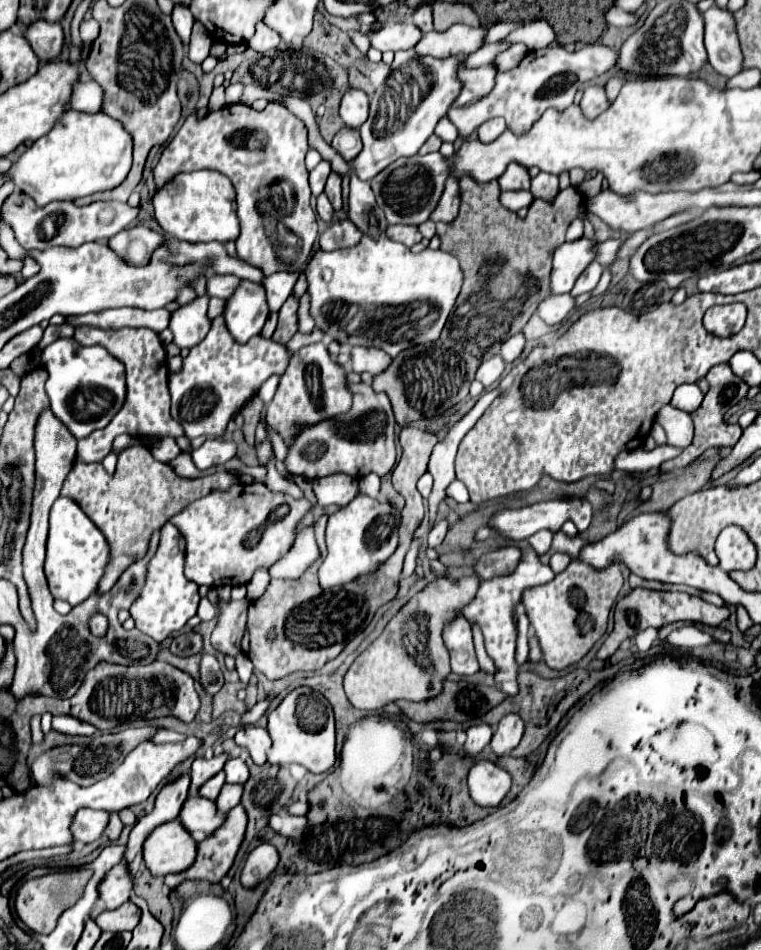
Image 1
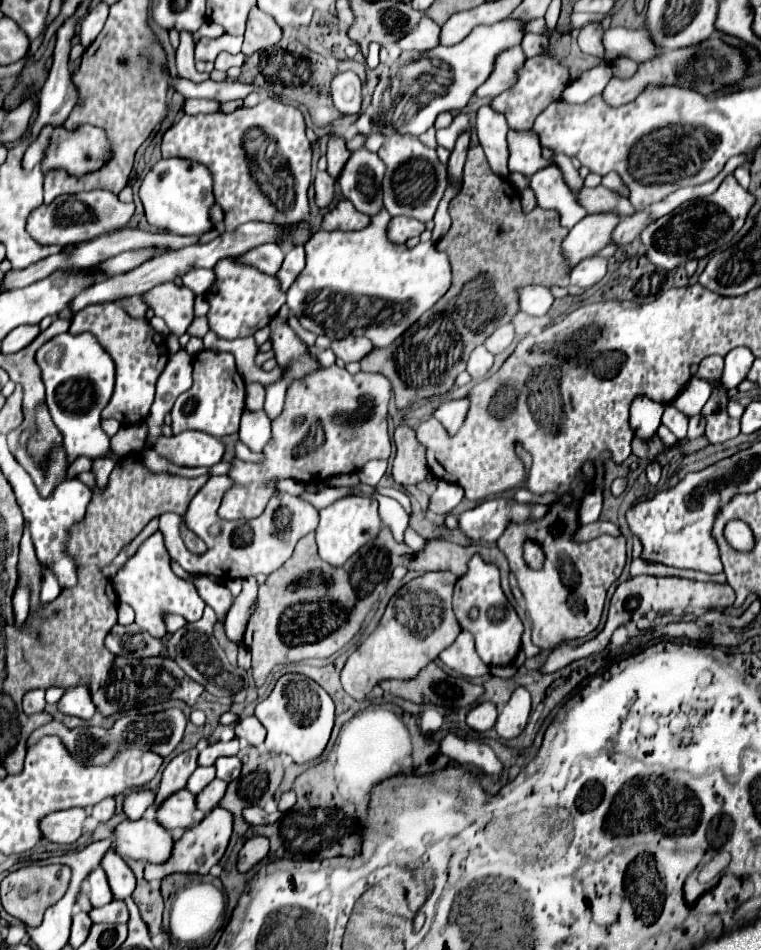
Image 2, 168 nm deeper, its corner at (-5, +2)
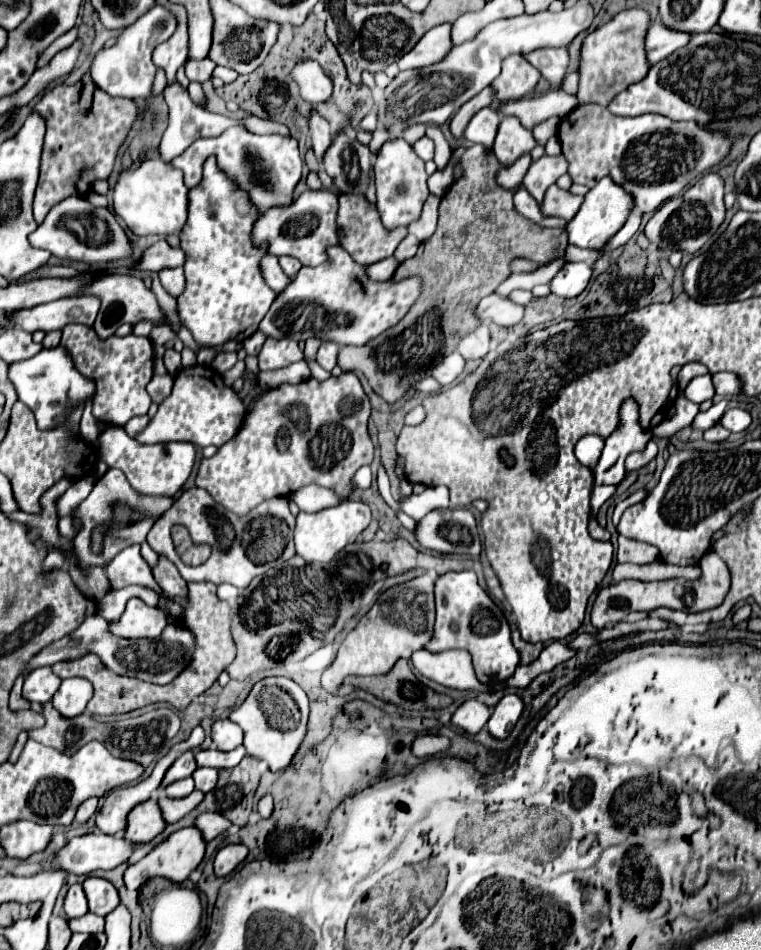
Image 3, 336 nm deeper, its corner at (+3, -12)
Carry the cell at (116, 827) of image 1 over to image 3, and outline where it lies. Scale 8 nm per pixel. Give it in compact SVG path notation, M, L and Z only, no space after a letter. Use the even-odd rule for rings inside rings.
M89 798L89 800L85 800L85 802L79 806L79 810L77 810L75 822L77 822L77 824L85 824L89 818L93 818L93 816L97 814L97 810L99 810L99 802L97 802L97 798Z

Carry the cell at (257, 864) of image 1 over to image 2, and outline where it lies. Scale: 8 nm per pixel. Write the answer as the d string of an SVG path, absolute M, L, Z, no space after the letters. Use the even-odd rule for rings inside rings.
M253 836L249 838L243 848L239 850L237 856L237 868L239 872L247 872L251 870L259 860L263 860L269 852L269 840L265 836Z

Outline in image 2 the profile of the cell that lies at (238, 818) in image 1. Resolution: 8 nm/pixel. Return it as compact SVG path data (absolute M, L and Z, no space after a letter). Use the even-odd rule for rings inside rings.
M215 808L211 810L199 824L185 830L181 838L173 842L171 856L163 864L145 864L145 880L151 888L159 890L161 878L173 874L173 872L197 872L197 874L209 874L211 866L215 866L221 856L225 854L225 848L229 844L229 836L233 830L233 816L227 810Z

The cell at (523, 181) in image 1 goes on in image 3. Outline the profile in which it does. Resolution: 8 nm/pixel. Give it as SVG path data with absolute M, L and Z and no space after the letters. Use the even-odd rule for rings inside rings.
M505 116L499 124L499 132L493 144L493 152L503 168L513 166L523 154L529 154L537 146L533 134L521 126L515 116Z

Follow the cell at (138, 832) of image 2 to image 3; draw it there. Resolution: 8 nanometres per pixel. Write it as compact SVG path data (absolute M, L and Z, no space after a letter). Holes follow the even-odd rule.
M91 832L81 838L73 838L57 852L59 868L69 874L91 874L95 870L111 870L121 864L129 864L135 852L135 844L123 836L105 836Z

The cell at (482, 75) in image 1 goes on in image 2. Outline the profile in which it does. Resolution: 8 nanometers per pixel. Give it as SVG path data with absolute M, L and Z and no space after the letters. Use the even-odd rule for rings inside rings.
M513 46L513 50L505 50L505 54L497 58L497 68L493 70L493 74L487 78L487 82L483 82L483 86L475 94L479 98L499 96L503 90L507 90L517 82L517 72L525 64L525 60L527 56L521 46Z

